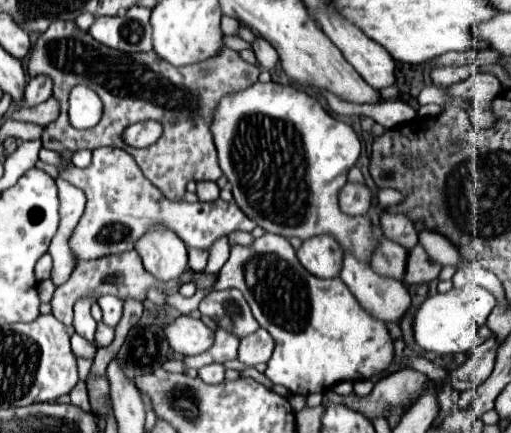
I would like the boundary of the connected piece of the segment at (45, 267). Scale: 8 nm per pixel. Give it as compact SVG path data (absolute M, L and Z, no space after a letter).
M45 253L39 261L37 261L37 279L45 281L51 275L51 255Z

